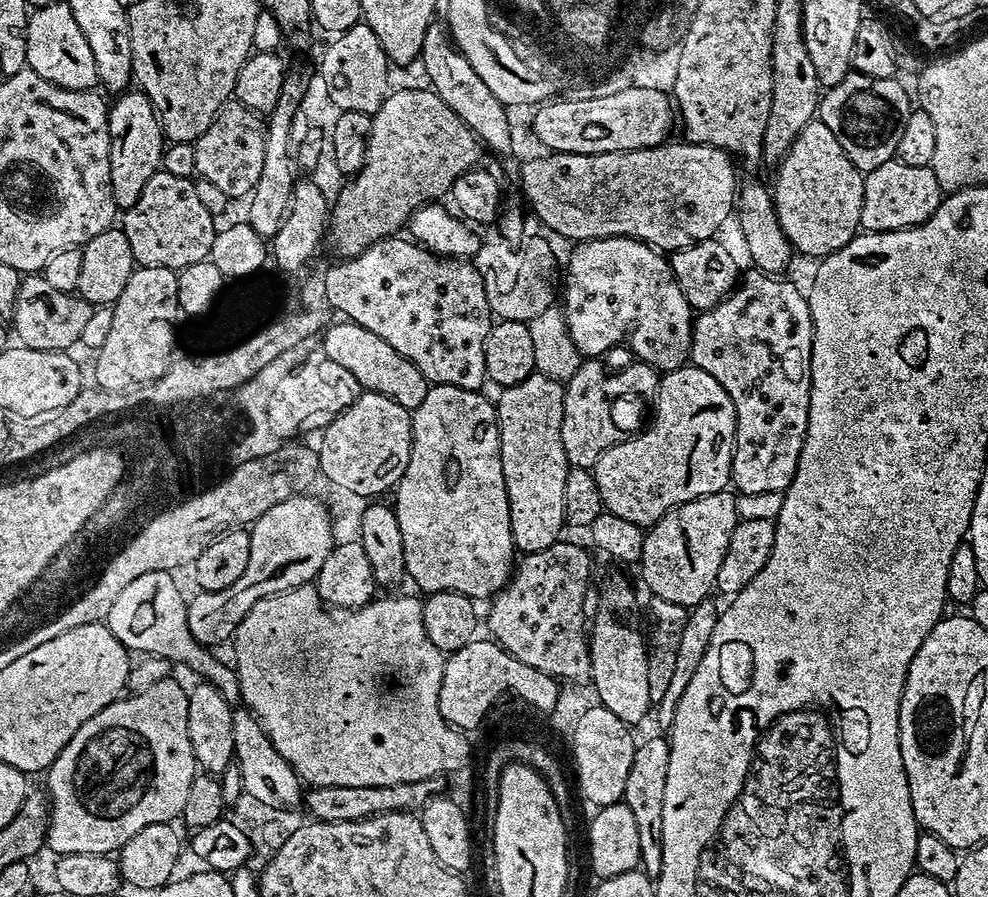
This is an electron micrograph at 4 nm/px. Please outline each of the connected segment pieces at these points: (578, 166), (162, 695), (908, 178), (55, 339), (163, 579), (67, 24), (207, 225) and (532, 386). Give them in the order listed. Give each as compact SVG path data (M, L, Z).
M665 142L657 148L589 156L548 152L519 165L520 188L528 199L530 212L532 207L533 214L550 231L571 242L597 240L603 236L632 236L657 250L675 250L711 240L733 215L738 191L737 165L721 148L699 142L672 143Z
M175 678L159 680L154 682L148 690L125 695L123 698L115 700L110 706L98 710L98 714L94 714L94 718L90 718L85 722L76 731L74 738L70 738L70 742L66 742L66 746L60 751L58 758L54 758L54 762L46 769L46 777L48 776L46 795L50 801L46 844L49 849L52 847L56 851L55 855L57 857L62 857L66 854L119 853L124 844L130 842L130 838L134 838L134 834L138 834L138 830L146 830L146 826L167 824L175 821L175 816L177 819L183 813L186 806L186 797L190 794L190 782L194 782L194 778L198 775L198 765L194 758L190 734L186 730L187 709L188 693L185 685L180 685Z
M891 160L864 176L860 227L865 232L913 228L926 222L930 214L938 210L941 199L942 189L938 178L934 178L931 167L906 166L900 160Z
M28 274L18 286L18 298L14 302L14 314L10 321L16 327L15 339L21 345L42 351L68 352L81 343L81 336L89 321L93 305L79 294L54 290L42 274Z
M151 572L150 574L142 574L142 578L134 578L134 582L130 582L130 586L126 586L126 590L122 590L122 594L118 594L114 606L110 606L110 614L106 621L108 629L112 631L114 638L123 642L129 653L160 656L173 665L185 664L192 672L204 672L203 679L213 684L219 692L235 693L240 686L235 667L231 663L223 664L212 653L215 651L211 647L199 644L194 638L188 621L188 600L180 593L180 588L176 585L174 577L172 572Z
M54 2L50 6L33 8L28 13L26 26L27 67L34 69L46 82L66 90L92 90L98 81L94 70L94 53L86 43L82 29L67 2Z
M163 170L156 171L146 186L142 186L142 198L127 208L123 216L124 233L130 238L130 250L141 268L162 266L179 270L194 262L202 262L208 259L218 231L212 212L206 210L198 199L195 183Z
M534 371L531 376L525 378L524 381L518 382L516 385L505 387L499 393L498 399L495 401L496 421L498 422L498 430L500 431L500 457L502 458L502 474L506 482L506 494L510 502L510 530L512 537L516 543L516 551L520 554L529 552L537 552L538 550L546 550L546 546L557 543L561 539L560 531L565 531L564 511L562 510L562 502L564 500L566 487L566 474L570 467L566 458L566 450L562 450L562 414L564 413L564 384L559 380L544 375L543 372Z

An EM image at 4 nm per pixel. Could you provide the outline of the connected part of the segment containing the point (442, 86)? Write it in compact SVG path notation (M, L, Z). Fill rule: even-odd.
M433 22L428 27L419 59L424 60L424 72L428 75L427 83L431 91L436 92L438 98L442 98L442 102L446 102L446 106L450 106L450 110L454 110L454 114L462 118L462 122L466 122L466 126L476 135L481 145L487 151L489 148L492 152L511 153L510 127L506 122L505 104L494 98L494 94L490 94L486 82L478 78L474 66L470 66L470 62L466 62L466 58L456 49L443 23Z

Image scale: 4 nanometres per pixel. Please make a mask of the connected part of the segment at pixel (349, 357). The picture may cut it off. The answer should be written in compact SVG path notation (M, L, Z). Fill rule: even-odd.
M333 322L323 330L323 355L338 362L343 369L350 370L364 390L382 394L386 398L398 402L398 406L409 410L414 410L420 405L422 398L426 398L430 387L422 370L418 370L418 366L414 366L414 362L402 358L402 354L398 354L398 350L394 350L394 346L390 346L390 342L378 338L378 334L370 334L370 330L351 322L340 323L344 324Z

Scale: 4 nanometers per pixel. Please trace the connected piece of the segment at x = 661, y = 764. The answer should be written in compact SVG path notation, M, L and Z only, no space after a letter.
M660 736L649 740L641 739L636 745L634 762L630 762L630 774L626 774L626 790L623 804L634 814L638 825L640 843L640 864L649 876L659 877L662 870L662 806L666 802L666 774L670 774L671 743Z

